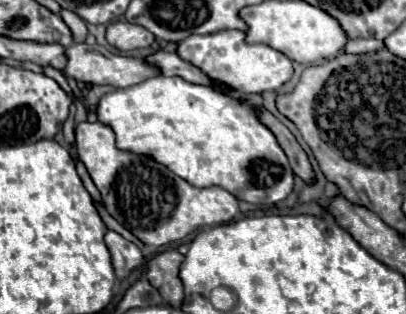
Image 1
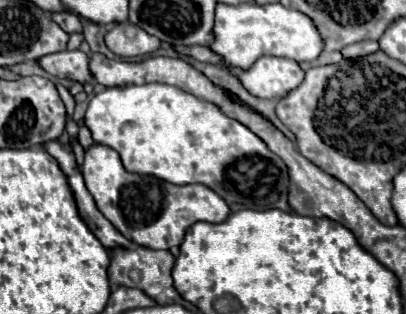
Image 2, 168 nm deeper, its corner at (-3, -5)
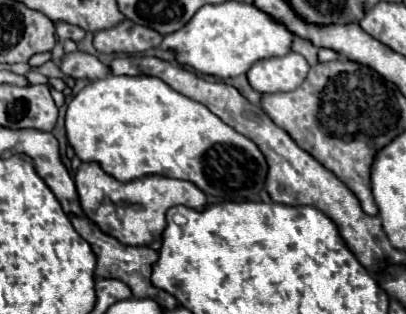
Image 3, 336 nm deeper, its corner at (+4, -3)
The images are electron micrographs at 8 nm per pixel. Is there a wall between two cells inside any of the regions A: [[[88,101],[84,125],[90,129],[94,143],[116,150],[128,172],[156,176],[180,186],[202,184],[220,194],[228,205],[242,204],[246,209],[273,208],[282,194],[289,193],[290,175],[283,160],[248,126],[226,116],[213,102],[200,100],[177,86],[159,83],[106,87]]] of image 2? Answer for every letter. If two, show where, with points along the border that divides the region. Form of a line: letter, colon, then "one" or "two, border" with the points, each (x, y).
A: one

